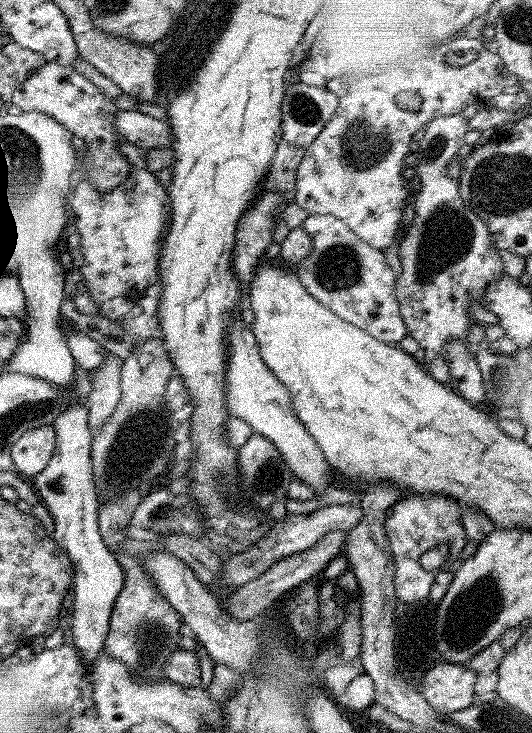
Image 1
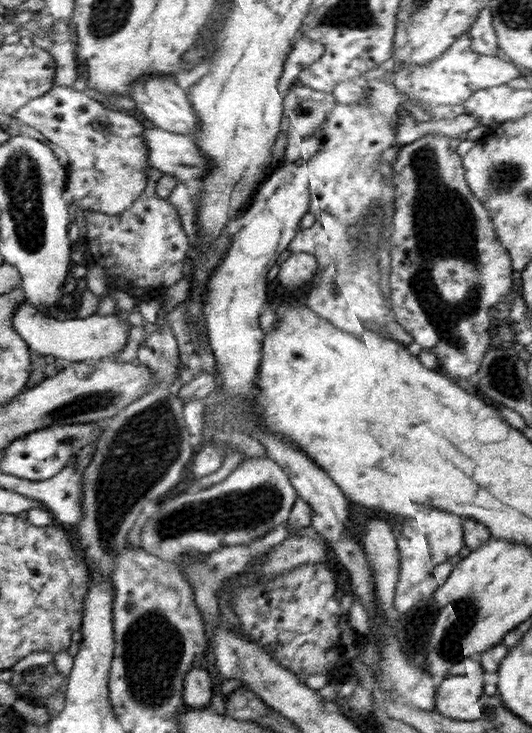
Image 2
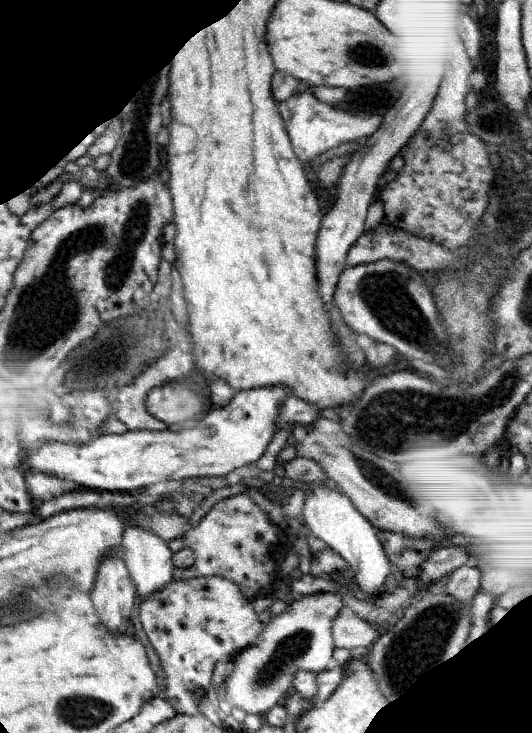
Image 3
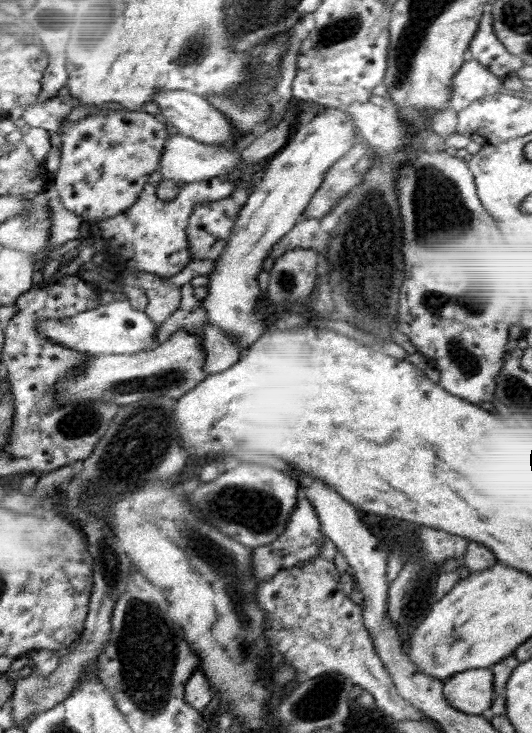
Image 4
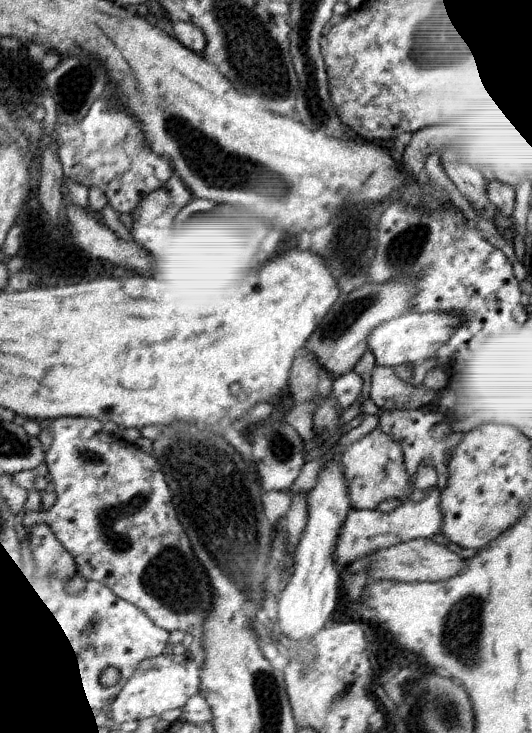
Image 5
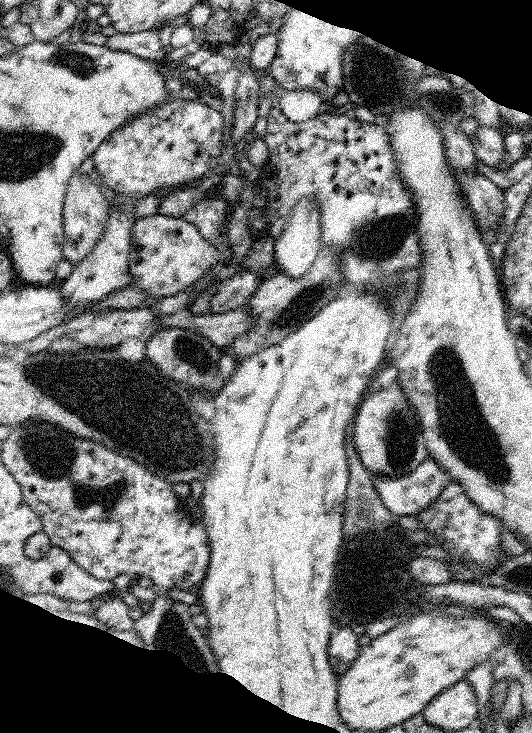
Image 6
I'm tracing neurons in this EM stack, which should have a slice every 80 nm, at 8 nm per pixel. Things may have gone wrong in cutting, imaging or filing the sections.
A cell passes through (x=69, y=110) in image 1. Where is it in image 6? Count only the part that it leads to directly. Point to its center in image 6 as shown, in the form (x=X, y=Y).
(x=171, y=145)

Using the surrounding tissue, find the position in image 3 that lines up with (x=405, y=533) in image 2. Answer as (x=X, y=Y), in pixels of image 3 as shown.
(x=309, y=163)

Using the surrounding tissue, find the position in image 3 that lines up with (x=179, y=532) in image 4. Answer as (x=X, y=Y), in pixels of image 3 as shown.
(x=450, y=335)

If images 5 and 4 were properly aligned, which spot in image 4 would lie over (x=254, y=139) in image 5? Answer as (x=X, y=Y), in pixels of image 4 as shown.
(x=182, y=578)

